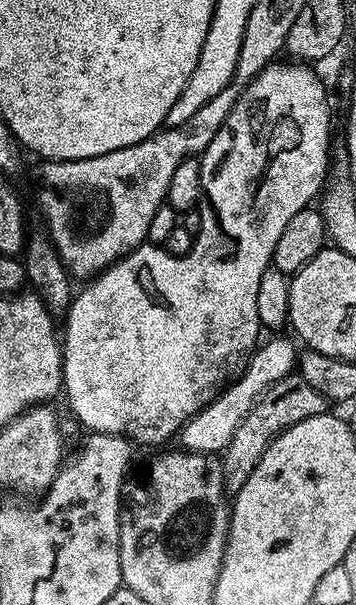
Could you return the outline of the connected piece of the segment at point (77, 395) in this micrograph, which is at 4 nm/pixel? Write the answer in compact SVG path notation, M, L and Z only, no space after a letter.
M276 62L270 64L265 70L261 70L259 76L253 78L253 82L249 82L249 86L245 88L241 95L237 98L237 102L233 106L233 110L229 110L229 118L225 118L225 126L221 126L221 130L217 130L217 138L213 138L213 142L209 142L209 146L201 154L199 165L201 166L201 186L203 187L202 199L205 203L202 205L203 208L203 225L197 228L197 235L193 246L189 250L189 254L184 256L174 256L166 252L162 246L156 246L150 242L144 242L131 249L130 252L125 256L120 256L114 264L108 264L102 272L90 277L86 281L87 284L83 289L74 293L71 304L67 307L67 314L65 317L65 323L67 326L61 330L61 347L63 349L63 387L62 391L67 392L67 404L71 407L71 412L80 420L81 423L87 427L87 430L91 432L104 432L105 434L117 434L118 436L125 436L130 438L136 445L142 446L142 444L163 444L167 439L174 437L178 433L179 429L183 427L183 423L189 418L193 418L200 412L205 405L209 402L213 402L219 397L220 392L231 383L235 377L243 373L243 369L247 367L247 361L250 360L252 352L255 351L257 345L260 343L261 325L259 322L259 315L257 314L257 289L261 286L261 274L265 274L265 270L272 267L275 259L275 247L277 246L277 238L281 238L281 234L285 230L285 226L289 226L289 221L293 219L293 214L297 214L301 209L308 207L312 203L311 200L320 195L324 191L325 181L329 176L329 161L332 159L331 156L331 104L327 101L327 88L319 81L319 76L314 72L314 67L308 66L303 62L287 62L291 64L283 64L284 62Z

